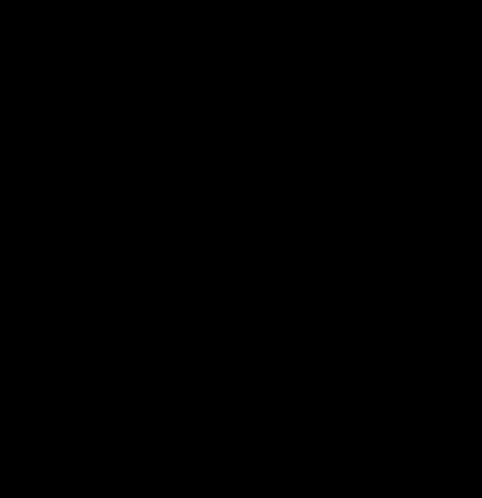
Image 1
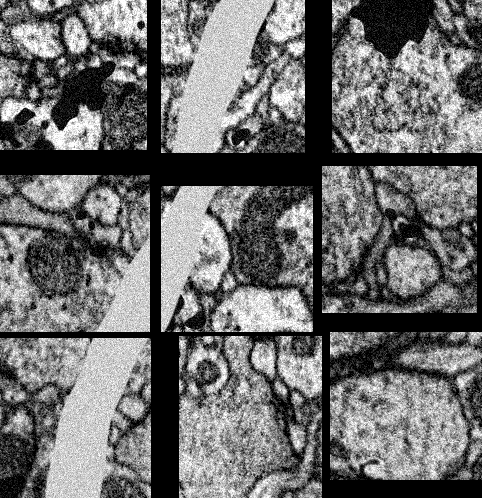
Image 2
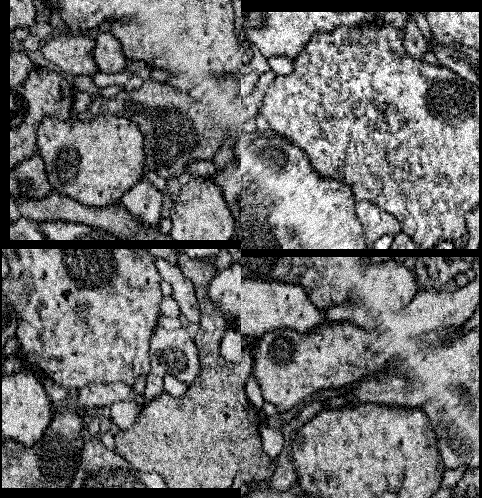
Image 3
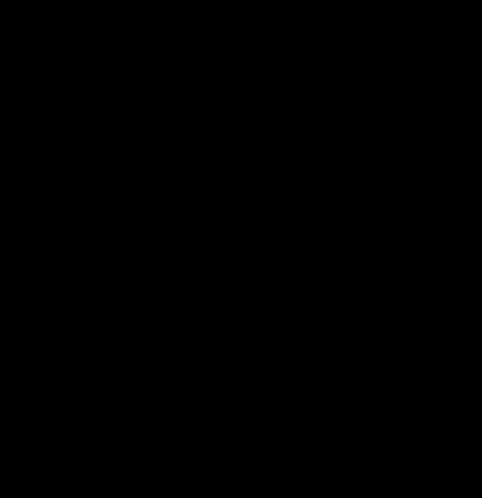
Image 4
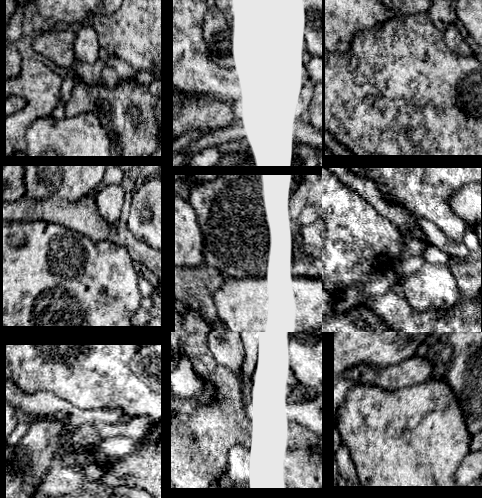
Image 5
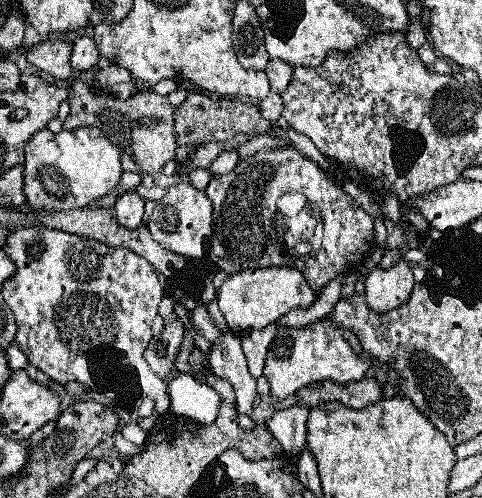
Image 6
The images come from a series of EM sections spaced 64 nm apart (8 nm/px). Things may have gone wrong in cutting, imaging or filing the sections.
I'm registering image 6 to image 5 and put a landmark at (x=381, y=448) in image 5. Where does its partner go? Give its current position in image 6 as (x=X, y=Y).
(x=353, y=461)

